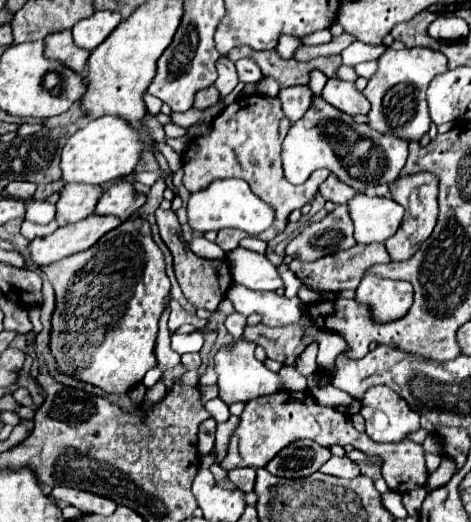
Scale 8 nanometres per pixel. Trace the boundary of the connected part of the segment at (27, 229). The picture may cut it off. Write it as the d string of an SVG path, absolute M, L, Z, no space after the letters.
M23 220L23 224L21 224L21 234L23 234L27 240L33 240L33 238L37 238L37 236L47 236L47 234L51 234L55 228L57 228L57 222L55 222L55 220L49 222L47 226L39 226L39 224L31 224L31 222Z

